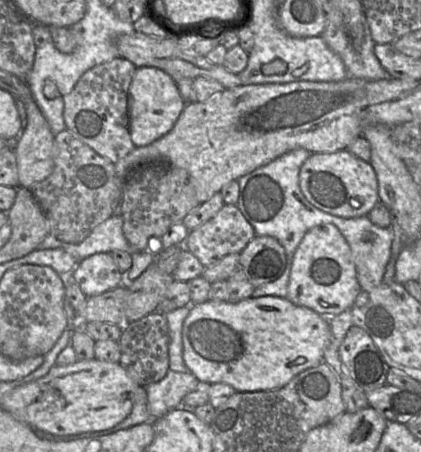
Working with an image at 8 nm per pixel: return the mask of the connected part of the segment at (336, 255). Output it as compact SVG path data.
M333 224L311 228L293 256L287 298L331 319L351 309L360 292L352 251L340 230Z

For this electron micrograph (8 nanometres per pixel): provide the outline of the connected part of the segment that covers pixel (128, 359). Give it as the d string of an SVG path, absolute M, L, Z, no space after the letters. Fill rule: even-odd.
M153 312L138 321L127 322L118 343L121 351L120 364L139 386L146 387L159 382L169 372L169 335L166 314Z

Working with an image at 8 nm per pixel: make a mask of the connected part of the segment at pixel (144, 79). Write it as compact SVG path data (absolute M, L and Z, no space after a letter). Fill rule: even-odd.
M155 67L136 69L128 92L129 131L136 147L147 146L169 133L186 106L175 80Z

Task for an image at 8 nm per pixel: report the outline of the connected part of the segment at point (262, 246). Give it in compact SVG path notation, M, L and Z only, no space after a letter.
M256 235L239 253L239 268L255 288L278 279L286 263L284 247L272 236Z

